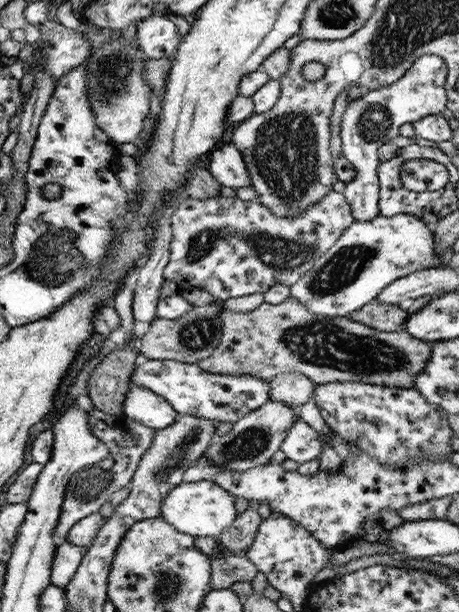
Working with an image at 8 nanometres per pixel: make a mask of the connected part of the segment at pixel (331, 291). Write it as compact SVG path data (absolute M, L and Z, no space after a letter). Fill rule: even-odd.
M377 215L371 221L355 221L345 230L340 235L339 241L331 246L323 257L317 259L312 271L306 273L305 277L302 277L295 285L290 286L290 296L297 298L314 314L349 317L351 311L361 309L363 305L369 305L385 287L396 279L404 278L415 271L442 267L443 263L439 259L441 255L436 252L436 239L432 225L427 225L415 215Z

